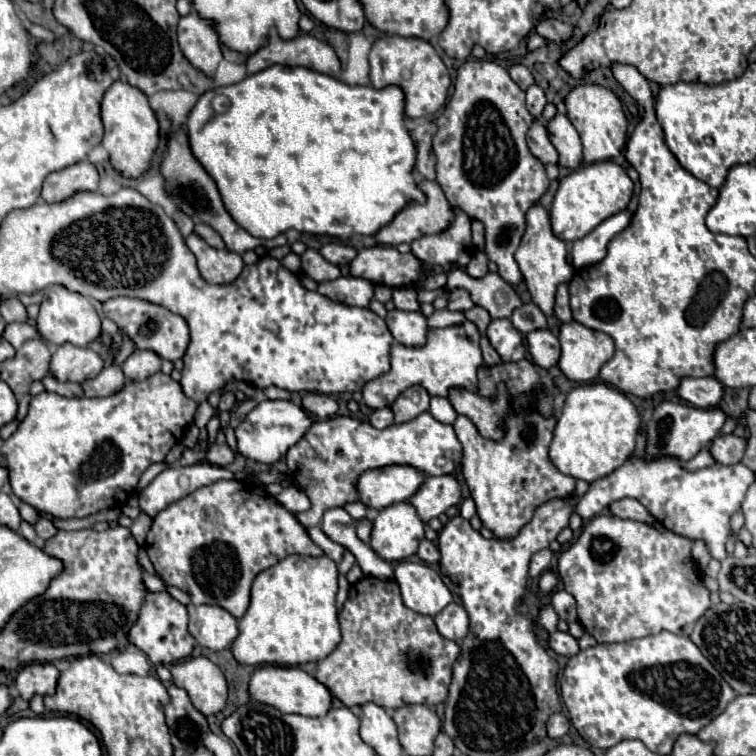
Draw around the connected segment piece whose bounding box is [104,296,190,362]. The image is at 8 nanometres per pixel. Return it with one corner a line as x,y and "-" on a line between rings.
120,296
120,298
110,298
110,300
104,302
104,314
110,320
114,320
118,324
118,328
122,328
136,342
136,348
152,350
158,356
172,360
172,362
182,358
186,348
188,348
190,336
188,336
188,326
184,322
184,318
170,312
164,306
158,306
158,304
140,300
140,298

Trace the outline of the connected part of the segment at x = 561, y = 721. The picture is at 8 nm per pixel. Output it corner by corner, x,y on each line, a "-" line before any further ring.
552,714
548,718
546,726
548,726
548,736
550,738
562,738
570,730
570,720
566,718
566,714

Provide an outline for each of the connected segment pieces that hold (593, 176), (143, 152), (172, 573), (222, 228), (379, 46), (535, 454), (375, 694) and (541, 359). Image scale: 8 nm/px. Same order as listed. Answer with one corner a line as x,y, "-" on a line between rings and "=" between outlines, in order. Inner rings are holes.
612,160
582,164
572,174
560,180
560,188
554,196
552,210
550,210
554,234
564,242
574,242
578,238
584,238
602,220
626,210
632,198
632,190
634,190
634,182
630,180
630,176
620,164
=
116,80
104,92
100,110
102,110
102,122
104,122
102,146
108,150
112,166
128,178
138,178
142,172
148,170
148,162
160,142
158,120
148,104
146,94
130,86
126,80
=
218,480
214,484
202,486
188,494
186,498
172,502
168,508
154,516
152,528
146,538
146,552
154,570
174,588
186,592
192,604
214,604
228,610
234,618
242,618
250,602
250,586
254,578
280,562
290,554
302,556
322,556
322,548
312,542
306,528
290,514
284,506
276,502
260,484
248,480
=
176,128
174,132
170,132
166,156
162,158
162,164
160,164
160,174
164,178
164,188
166,188
168,196
174,200
176,208
180,212
184,212
186,216
190,216
194,222
204,222
204,224
212,226
220,234
220,238
224,240
226,250
236,252
236,254
244,254
246,250
254,250
258,246
274,248
274,246
284,246
288,242
286,234
278,234
276,238
270,238
270,240
254,238
232,220
232,216
224,208
222,196
220,196
220,192
216,188
216,182
208,176
208,172
202,168
202,164
194,158
194,154
190,150
188,134
184,132
184,128
=
386,36
372,46
370,52
370,82
374,88
384,88
396,84
406,94
406,116
420,118
436,114
446,98
450,88
450,74
444,66
442,58
436,50
420,38
402,38
402,36
=
520,360
520,362
502,362
498,366
478,370
478,394
492,396
498,382
506,382
512,398
510,404
512,414
504,422
506,430
504,438
500,442
482,438
476,426
466,416
456,418
454,430
464,450
462,474
476,502
482,526
486,526
494,534
494,538
510,540
518,536
522,526
530,522
538,506
554,498
572,496
576,480
572,476
562,474
548,456
556,418
544,418
538,412
530,410
532,404
530,392
542,386
534,364
530,360
=
362,576
354,586
350,586
350,596
338,614
342,628
342,642
324,660
318,660
316,680
322,682
334,698
344,706
362,706
374,702
386,710
396,710
406,704
428,704
436,706
446,700
452,664
460,656
456,642
442,638
430,616
416,614
402,604
396,580
380,580
374,576
=
534,330
526,336
528,350
532,356
532,362
540,368
550,368
558,364
560,358
560,342
550,330

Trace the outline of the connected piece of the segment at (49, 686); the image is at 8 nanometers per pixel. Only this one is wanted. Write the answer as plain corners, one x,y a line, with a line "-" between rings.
46,662
46,664
30,664
30,666
24,666
18,672
16,688
18,688
20,696
26,702
30,702
30,698
34,694
40,694
40,696
54,694
56,682
58,682
58,674
60,672
50,662

